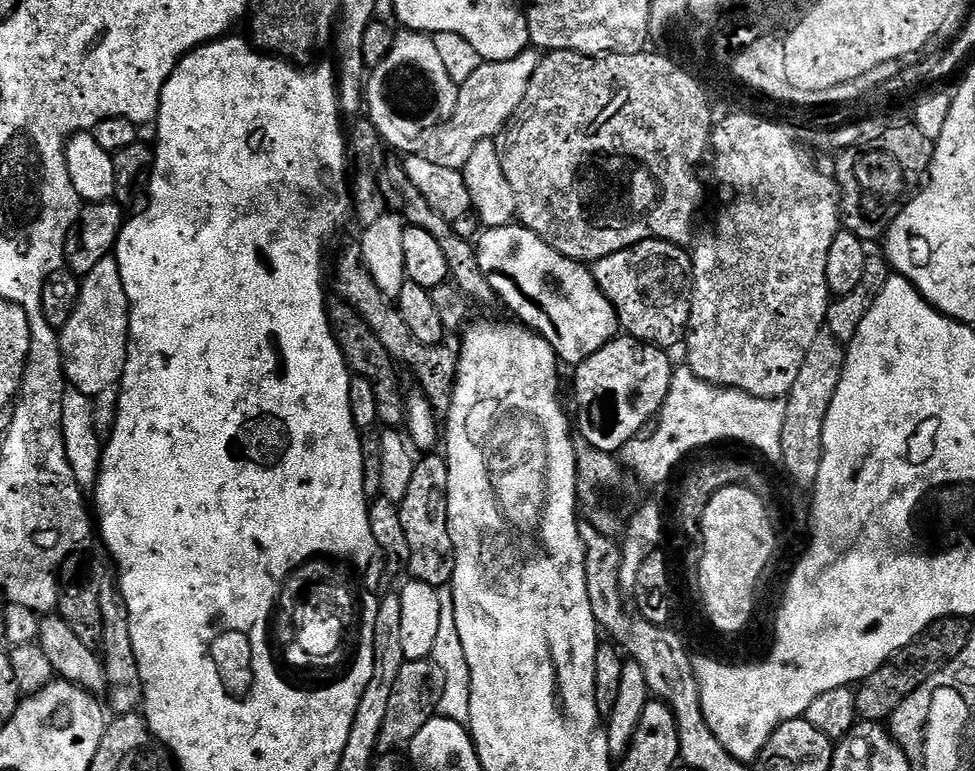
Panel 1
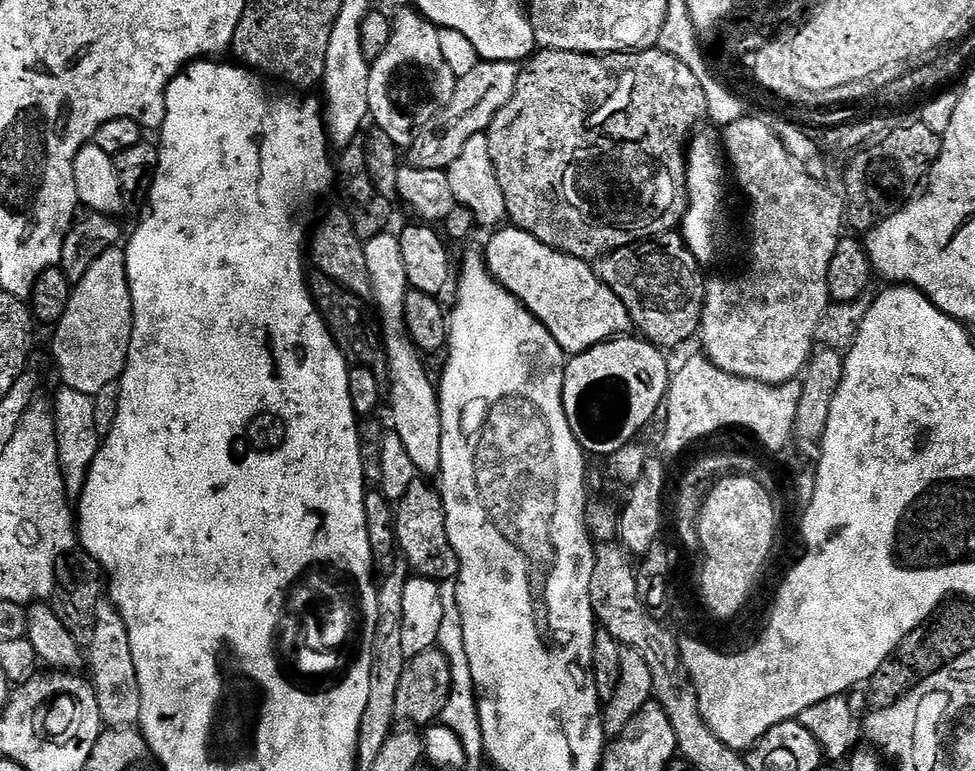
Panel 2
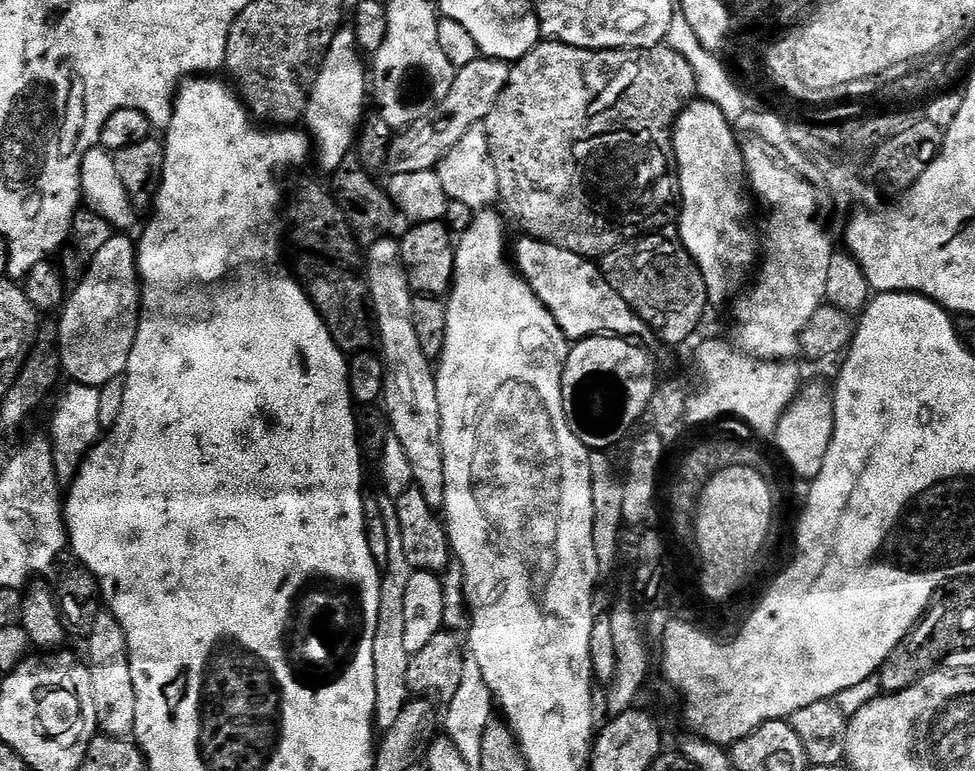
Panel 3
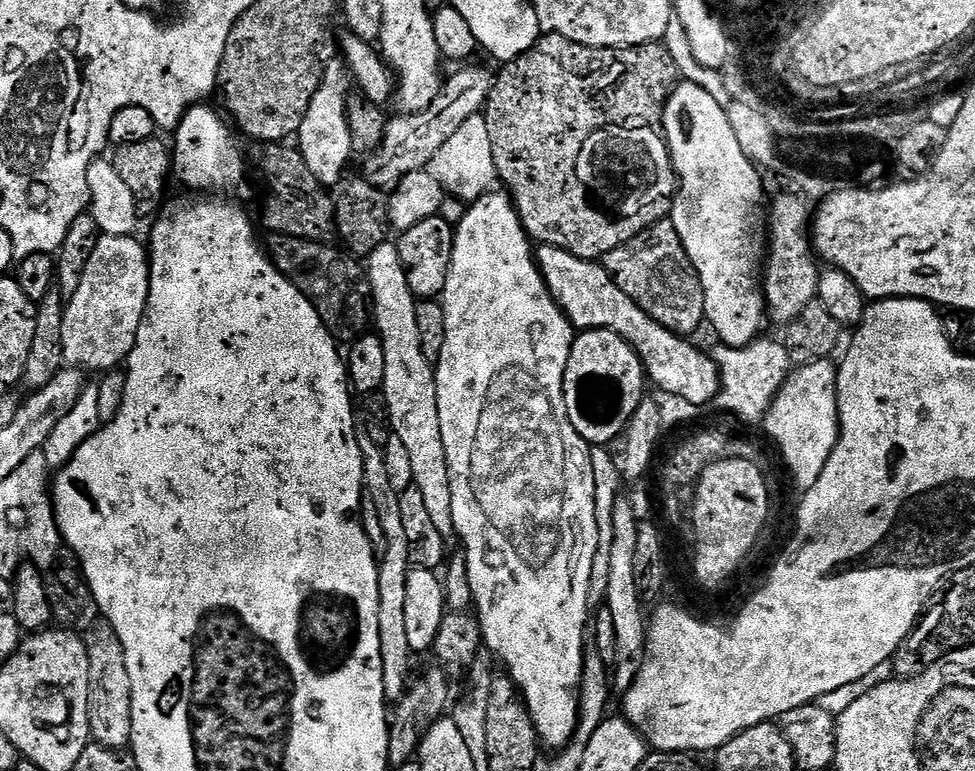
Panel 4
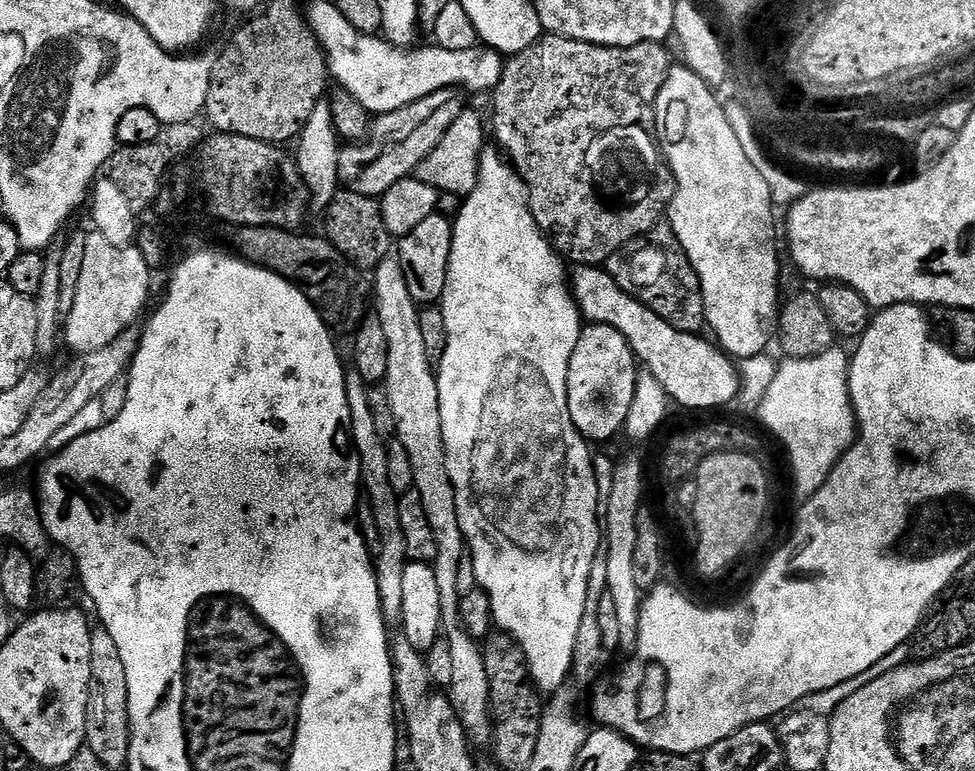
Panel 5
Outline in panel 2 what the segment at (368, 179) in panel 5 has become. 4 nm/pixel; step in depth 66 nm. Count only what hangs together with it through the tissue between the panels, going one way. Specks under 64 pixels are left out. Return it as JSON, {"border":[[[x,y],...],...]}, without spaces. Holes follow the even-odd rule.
{"border":[[[489,60],[474,66],[470,74],[459,77],[456,89],[450,102],[433,118],[432,123],[417,135],[416,140],[410,145],[413,168],[429,168],[438,170],[447,169],[462,154],[462,146],[474,138],[479,132],[487,133],[490,122],[494,122],[494,114],[510,102],[520,77],[520,68],[510,60]]]}

